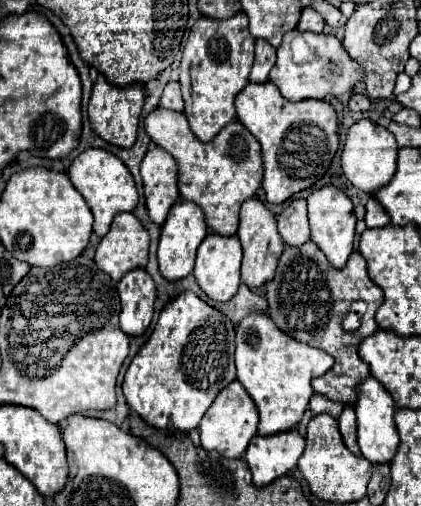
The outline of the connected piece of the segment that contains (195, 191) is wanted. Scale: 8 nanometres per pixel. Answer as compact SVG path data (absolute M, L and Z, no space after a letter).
M156 108L144 120L146 134L162 150L170 152L178 164L178 190L184 200L198 204L206 216L206 224L216 234L236 234L240 204L256 194L262 184L260 144L244 124L232 120L210 142L200 142L188 126L184 112Z

